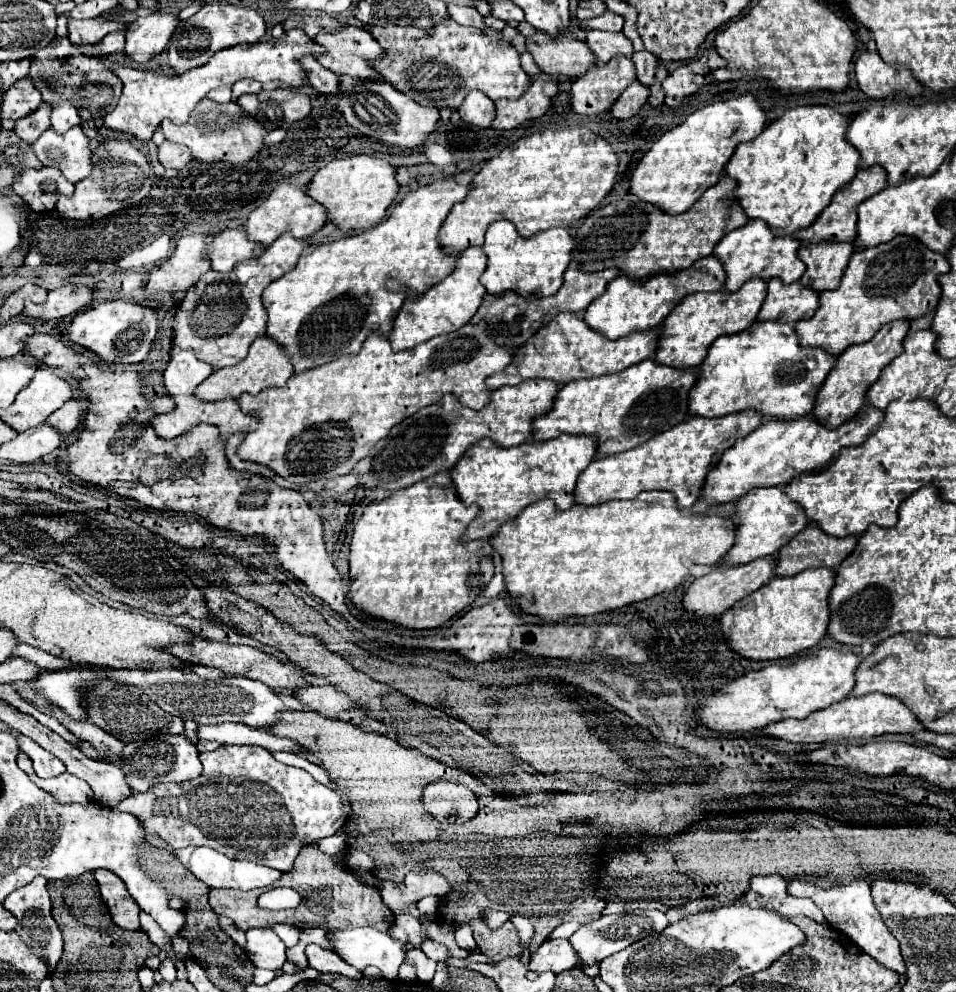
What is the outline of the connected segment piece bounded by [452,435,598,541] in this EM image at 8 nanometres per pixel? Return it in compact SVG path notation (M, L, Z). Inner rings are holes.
M558 435L556 439L530 441L508 449L492 439L472 445L452 469L458 497L468 505L480 505L478 519L468 525L462 539L472 541L496 535L506 521L512 521L522 509L540 499L552 499L558 509L570 509L574 505L576 479L598 453L596 443L596 435Z

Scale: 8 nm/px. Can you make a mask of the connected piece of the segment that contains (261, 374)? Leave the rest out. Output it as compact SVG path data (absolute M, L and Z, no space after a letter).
M264 335L264 337L258 337L250 345L246 359L242 359L236 365L216 369L206 381L202 381L196 387L194 395L202 401L218 401L218 399L228 399L228 397L238 397L244 391L256 395L266 387L284 387L290 375L294 375L294 365L290 361L290 355L286 355L286 349L280 343L276 343L272 337Z

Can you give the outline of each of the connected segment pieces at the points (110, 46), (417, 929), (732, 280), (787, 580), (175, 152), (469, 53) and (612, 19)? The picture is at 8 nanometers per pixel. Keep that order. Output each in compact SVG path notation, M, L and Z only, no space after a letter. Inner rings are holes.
M114 31L110 35L106 35L100 43L96 45L78 45L78 49L88 56L109 56L122 53L124 47L124 31Z
M397 915L395 916L394 924L390 927L390 930L393 930L394 927L405 930L407 936L409 937L410 935L410 943L412 943L414 947L420 947L420 945L422 945L424 937L422 937L421 924L418 923L418 919L411 915Z
M750 219L746 225L726 233L716 245L714 255L726 267L726 289L738 291L740 285L752 277L762 277L762 279L780 277L784 283L798 281L806 271L806 265L798 259L798 247L800 241L796 237L776 235L762 219Z
M828 567L806 569L792 577L774 577L720 617L728 645L742 657L756 661L774 661L814 647L824 639L830 625L828 597L834 579L836 573Z
M164 141L158 147L158 159L164 167L172 167L172 169L182 169L192 161L190 149L186 145L180 143L172 143L172 141Z
M450 17L444 19L442 23L438 23L432 29L432 33L428 33L424 29L418 29L418 27L390 25L390 27L370 27L370 35L386 51L384 57L370 61L372 69L378 71L386 83L390 83L400 93L404 93L406 97L414 99L416 103L420 103L424 107L436 107L436 109L450 107L450 109L458 109L470 89L482 91L492 101L502 99L502 97L518 99L522 95L522 91L526 91L528 81L530 81L528 75L524 73L524 69L520 67L520 53L514 47L510 47L504 41L498 41L498 43L490 41L490 39L486 39L482 35L480 29L476 29L476 27L462 27L462 25L458 25Z
M606 11L606 13L602 13L600 17L582 21L582 25L590 27L590 29L602 29L602 31L622 31L624 17L622 17L622 15L616 15L616 13L612 13L612 11Z

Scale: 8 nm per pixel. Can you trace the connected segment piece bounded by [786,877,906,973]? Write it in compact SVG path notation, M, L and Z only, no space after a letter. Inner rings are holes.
M858 877L858 879L852 879L848 883L836 883L828 889L814 887L814 883L802 883L800 879L792 879L792 881L788 881L786 891L792 897L810 897L822 909L822 913L826 915L826 919L830 921L832 927L836 927L838 931L844 931L864 953L878 959L878 963L882 963L884 967L888 967L896 973L906 971L898 941L888 931L884 919L878 915L878 909L874 907L874 901L870 895L870 885L866 883L866 879Z

